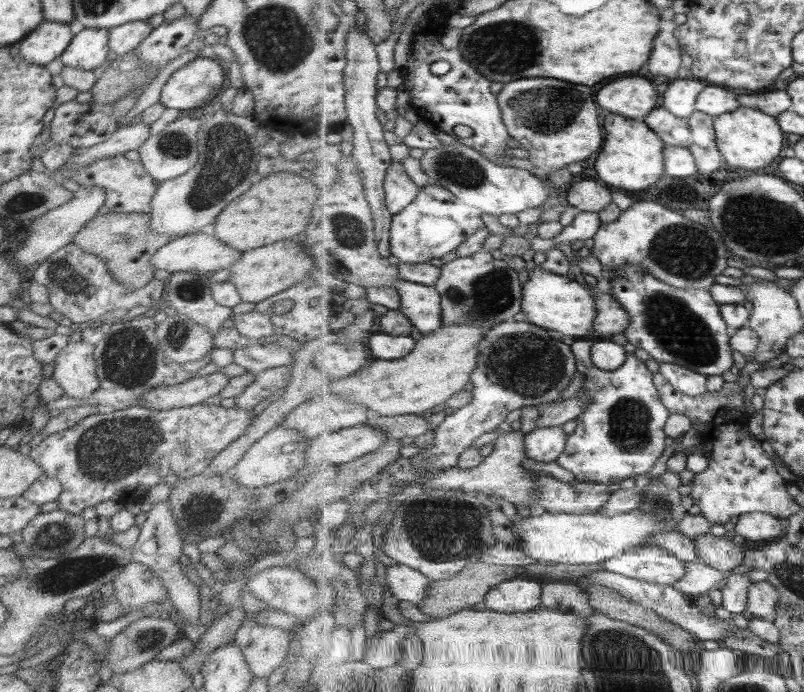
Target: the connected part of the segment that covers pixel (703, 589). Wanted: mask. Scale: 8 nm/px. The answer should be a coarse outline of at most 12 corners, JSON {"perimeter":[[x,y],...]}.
{"perimeter":[[702,561],[685,562],[685,578],[674,588],[692,599],[723,580]]}

